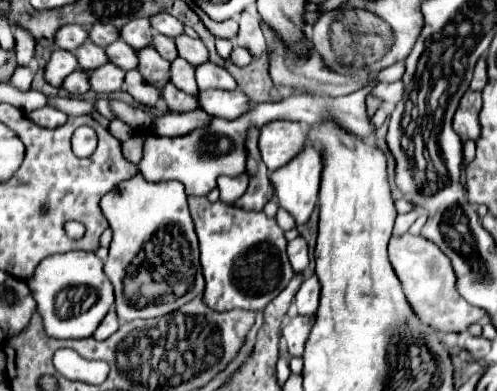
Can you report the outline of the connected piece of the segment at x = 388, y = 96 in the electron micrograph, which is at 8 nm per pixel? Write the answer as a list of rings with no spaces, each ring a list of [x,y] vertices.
[[[397,80],[397,82],[391,82],[391,84],[377,84],[377,86],[371,90],[371,94],[373,94],[375,98],[379,98],[381,102],[397,104],[397,102],[401,100],[401,90],[403,90],[401,80]]]

